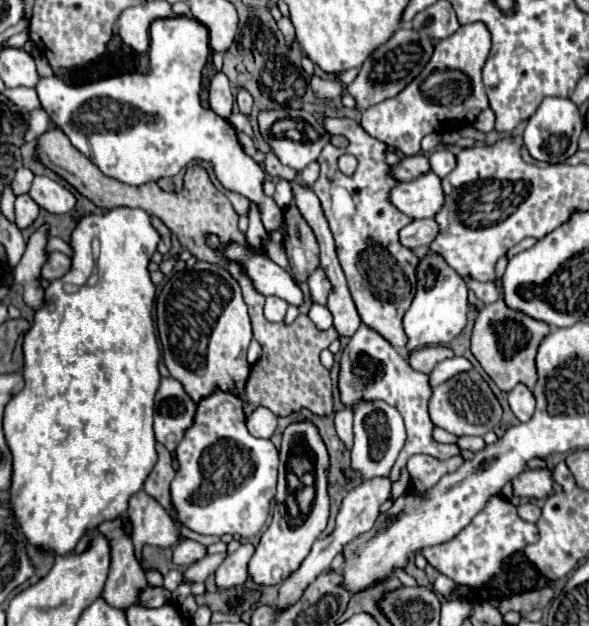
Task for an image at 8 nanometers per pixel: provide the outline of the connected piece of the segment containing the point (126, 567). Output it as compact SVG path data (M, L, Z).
M114 518L114 520L108 520L108 522L102 522L98 526L98 532L108 540L110 544L110 574L108 574L108 580L106 580L106 586L104 586L104 600L108 600L108 604L112 604L114 608L120 608L120 610L126 610L128 606L136 604L136 596L142 588L148 586L148 580L146 580L146 574L140 566L140 562L136 560L134 556L134 546L132 546L132 540L130 540L130 534L126 530L126 524L124 524L124 518Z

